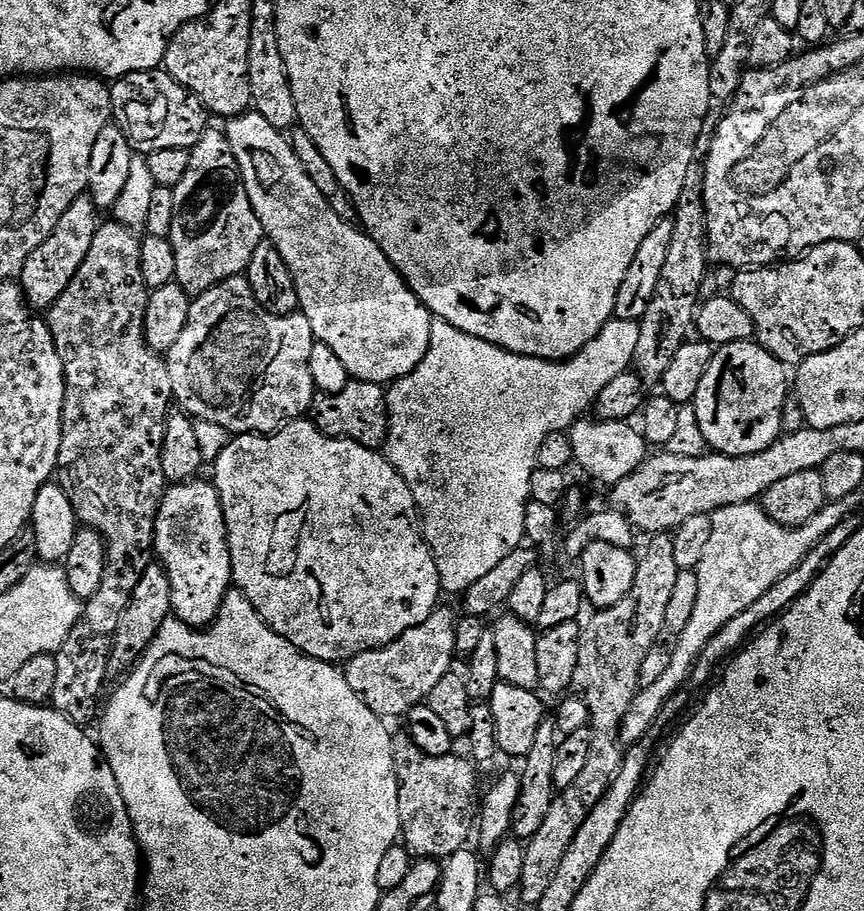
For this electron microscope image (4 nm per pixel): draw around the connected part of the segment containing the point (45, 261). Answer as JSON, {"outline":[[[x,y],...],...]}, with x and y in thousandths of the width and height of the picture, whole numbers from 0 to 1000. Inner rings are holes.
{"outline":[[[101,213],[93,215],[83,223],[81,231],[72,235],[72,244],[67,244],[65,256],[53,261],[53,266],[49,266],[49,270],[44,270],[39,279],[35,279],[28,295],[23,297],[21,311],[28,322],[29,330],[38,339],[59,338],[64,329],[76,318],[76,314],[81,314],[95,288],[100,288],[100,279],[104,279],[104,270],[109,266],[109,257],[113,249],[111,237],[113,229],[106,224],[106,216]]]}

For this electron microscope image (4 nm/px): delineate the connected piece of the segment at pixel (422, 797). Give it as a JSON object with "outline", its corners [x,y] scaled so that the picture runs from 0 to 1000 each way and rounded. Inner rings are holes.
{"outline":[[[457,805],[454,808],[454,835],[457,854],[463,854],[463,920],[475,940],[481,944],[515,944],[536,932],[546,911],[535,894],[537,883],[521,883],[521,874],[512,876],[512,865],[507,863],[507,845],[512,836],[507,836],[507,829],[492,828],[477,811]]]}

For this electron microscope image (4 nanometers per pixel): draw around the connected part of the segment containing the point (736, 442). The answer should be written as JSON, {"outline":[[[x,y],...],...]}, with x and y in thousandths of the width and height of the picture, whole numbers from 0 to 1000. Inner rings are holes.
{"outline":[[[867,375],[839,378],[828,383],[828,391],[843,391],[843,395],[833,395],[833,404],[829,404],[829,413],[824,413],[824,422],[829,422],[824,443],[819,443],[819,448],[824,448],[824,461],[808,461],[818,491],[825,497],[873,501],[885,496],[905,477],[905,450],[914,436],[914,413],[907,409],[911,408],[909,401],[894,391],[889,400],[884,400],[884,395],[880,395],[880,381],[878,377]]]}

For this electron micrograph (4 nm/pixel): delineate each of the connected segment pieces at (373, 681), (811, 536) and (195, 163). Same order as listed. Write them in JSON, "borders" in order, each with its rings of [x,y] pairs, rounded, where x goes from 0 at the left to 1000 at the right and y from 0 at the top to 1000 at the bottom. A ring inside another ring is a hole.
{"borders":[[[[515,665],[506,666],[498,674],[493,683],[479,687],[470,696],[461,699],[455,707],[444,711],[435,711],[432,716],[420,716],[418,720],[409,720],[397,730],[396,737],[405,757],[414,762],[414,766],[429,779],[434,786],[450,788],[449,786],[468,786],[476,777],[481,777],[492,772],[502,753],[515,744],[519,738],[524,737],[523,724],[528,720],[525,700],[528,699],[529,673],[525,674]]],[[[875,551],[851,553],[850,555],[833,558],[824,563],[822,592],[819,592],[816,606],[813,607],[813,617],[808,617],[808,621],[803,625],[808,634],[808,661],[803,661],[803,674],[799,674],[799,683],[794,683],[794,692],[789,692],[789,696],[780,705],[778,722],[775,731],[771,731],[771,740],[766,740],[766,744],[762,744],[762,749],[757,749],[757,753],[748,753],[736,761],[736,771],[733,773],[729,783],[731,791],[719,798],[719,813],[733,818],[742,816],[743,810],[749,809],[745,808],[750,804],[749,786],[756,793],[763,791],[764,780],[769,777],[772,768],[788,759],[793,754],[792,750],[795,752],[800,748],[803,731],[808,727],[813,714],[817,714],[822,700],[826,700],[843,683],[850,683],[850,678],[854,678],[866,667],[873,665],[905,633],[918,628],[940,607],[944,597],[951,591],[956,591],[956,586],[961,586],[961,582],[965,582],[972,575],[978,574],[980,566],[977,565],[981,562],[981,555],[977,551],[955,552],[954,558],[936,575],[931,576],[929,580],[917,581],[906,580],[903,575],[895,574],[884,563],[883,557]]],[[[237,143],[234,151],[220,164],[220,182],[211,191],[211,200],[199,207],[201,213],[201,244],[194,258],[201,270],[203,311],[207,312],[219,326],[233,325],[244,316],[256,315],[260,310],[272,307],[286,300],[289,283],[294,274],[303,270],[307,262],[306,250],[294,235],[289,217],[282,207],[282,198],[278,193],[278,183],[266,165],[266,156],[258,144]]]]}

